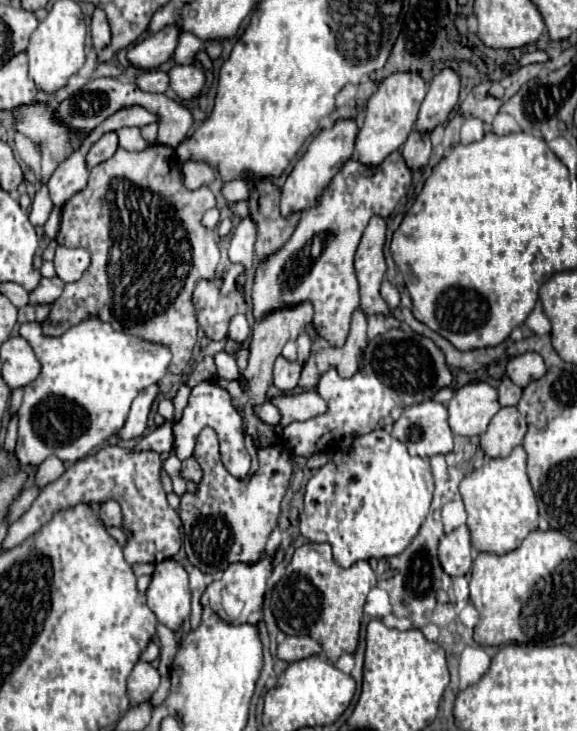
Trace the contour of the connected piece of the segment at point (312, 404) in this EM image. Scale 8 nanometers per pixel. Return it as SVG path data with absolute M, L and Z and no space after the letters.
M306 391L300 395L278 395L272 399L272 403L282 413L280 425L288 425L292 421L308 421L328 411L328 403L316 391Z

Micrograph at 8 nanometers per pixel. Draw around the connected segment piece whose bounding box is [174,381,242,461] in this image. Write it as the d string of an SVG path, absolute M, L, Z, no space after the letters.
M202 381L200 385L196 385L190 393L188 405L184 409L182 419L174 425L174 451L178 455L178 459L188 459L194 453L194 445L196 445L196 435L204 429L204 427L212 427L218 435L230 435L230 439L242 439L242 421L240 415L236 413L236 409L230 405L230 395L226 389L222 389L220 385L216 385L214 381Z

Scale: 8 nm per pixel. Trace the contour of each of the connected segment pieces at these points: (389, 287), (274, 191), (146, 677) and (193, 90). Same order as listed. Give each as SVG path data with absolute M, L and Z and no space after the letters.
M384 281L382 297L384 297L384 301L388 303L388 307L390 307L390 309L396 309L396 307L400 305L400 293L398 293L396 285L392 285L390 281Z
M262 179L254 185L250 191L250 217L258 227L258 237L256 237L256 255L262 259L268 253L280 249L284 241L292 235L296 223L298 223L298 213L284 219L278 211L278 199L280 191L278 187L272 185L270 179Z
M138 661L128 677L128 691L130 691L130 707L138 707L140 703L148 701L150 695L160 685L160 673L146 661Z
M174 65L168 71L170 77L170 89L182 99L182 101L190 101L200 97L202 87L206 83L206 75L204 69L196 67L196 65Z

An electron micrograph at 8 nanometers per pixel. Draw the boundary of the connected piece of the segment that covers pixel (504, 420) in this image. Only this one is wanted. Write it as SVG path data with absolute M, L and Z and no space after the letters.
M502 407L490 421L488 431L480 435L480 449L488 457L506 457L522 443L527 432L527 422L516 407Z

